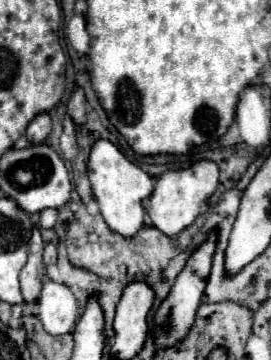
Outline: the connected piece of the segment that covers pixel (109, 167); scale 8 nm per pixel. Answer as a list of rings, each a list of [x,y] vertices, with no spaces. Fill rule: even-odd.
[[[96,140],[92,144],[90,158],[88,158],[88,176],[90,176],[94,198],[100,206],[100,214],[104,216],[106,224],[114,232],[126,238],[134,236],[146,224],[142,200],[150,196],[154,190],[152,176],[146,174],[140,166],[132,164],[110,140]]]

